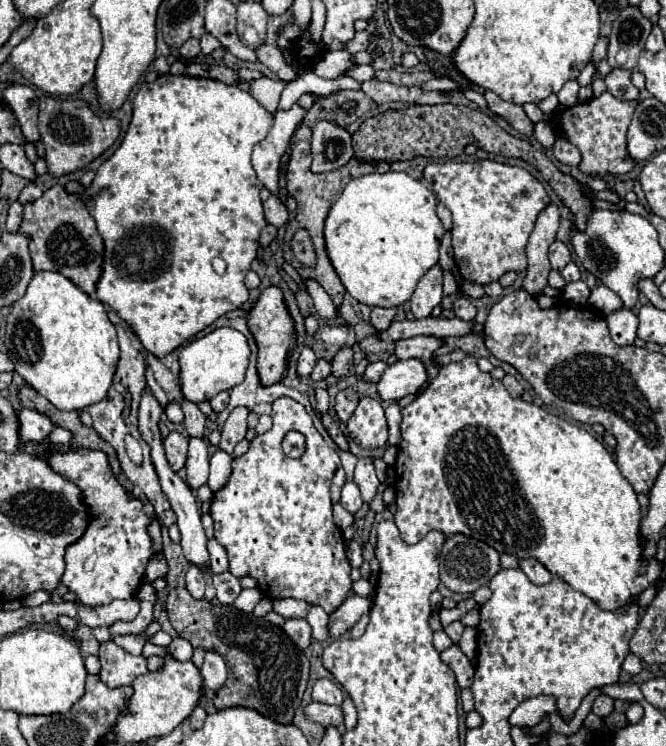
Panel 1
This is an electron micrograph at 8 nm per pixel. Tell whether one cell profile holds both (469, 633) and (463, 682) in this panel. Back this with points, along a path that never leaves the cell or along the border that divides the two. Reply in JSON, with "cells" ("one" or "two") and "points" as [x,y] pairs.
{"cells":"two","points":[[457,644],[462,649],[462,652],[464,652],[464,654],[466,654],[466,656],[470,658],[472,664],[475,665]]}

